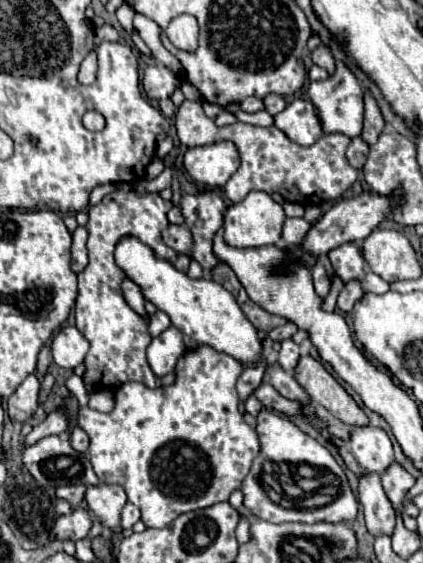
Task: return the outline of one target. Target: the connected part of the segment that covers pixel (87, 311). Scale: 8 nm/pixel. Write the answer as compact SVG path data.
M114 191L106 195L98 205L88 209L90 221L86 225L88 229L88 267L78 275L78 297L76 297L76 327L80 333L90 341L90 351L84 359L86 373L84 373L84 385L88 393L112 389L126 381L138 381L146 383L146 387L156 389L160 385L172 385L176 375L173 371L170 375L158 377L148 365L146 349L150 345L150 333L148 333L148 319L138 315L126 299L122 299L122 279L126 273L114 263L114 247L118 245L118 239L122 235L134 235L142 243L146 243L158 259L166 259L174 263L178 257L174 249L166 247L162 243L162 231L168 227L166 213L170 211L172 201L164 201L158 193L150 195L136 195L132 191Z

